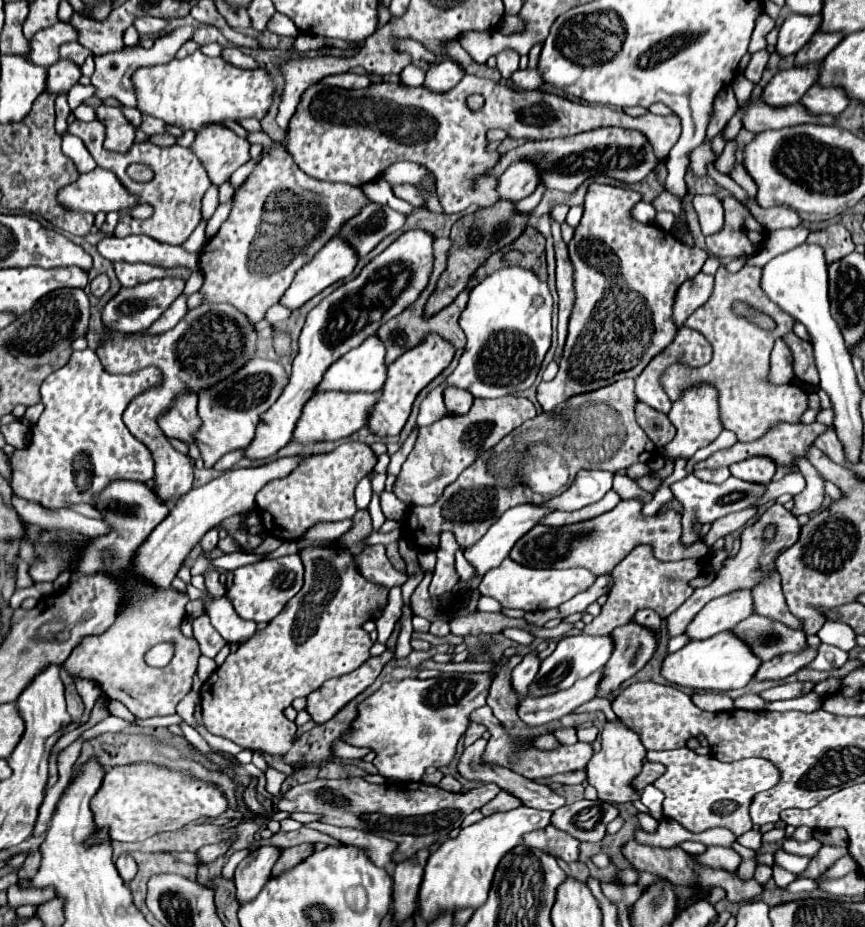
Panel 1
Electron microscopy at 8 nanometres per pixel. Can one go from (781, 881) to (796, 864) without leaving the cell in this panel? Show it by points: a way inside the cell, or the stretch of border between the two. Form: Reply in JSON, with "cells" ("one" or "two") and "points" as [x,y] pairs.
{"cells":"two","points":[[775,864],[782,866],[784,869],[787,869],[787,872],[795,873],[798,876]]}

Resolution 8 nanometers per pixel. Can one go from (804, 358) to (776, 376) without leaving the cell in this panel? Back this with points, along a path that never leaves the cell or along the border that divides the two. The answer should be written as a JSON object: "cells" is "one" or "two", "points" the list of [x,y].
{"cells":"two","points":[[783,338],[783,340],[786,342],[786,345],[788,345],[788,347],[791,349],[791,352],[793,353],[793,372],[795,378]]}

